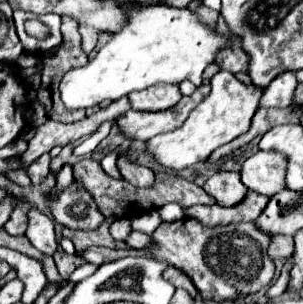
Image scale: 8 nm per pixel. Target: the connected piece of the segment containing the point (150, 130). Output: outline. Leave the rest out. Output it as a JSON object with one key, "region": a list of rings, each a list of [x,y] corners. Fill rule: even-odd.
{"region":[[[204,83],[192,95],[182,97],[180,103],[174,105],[174,109],[166,109],[166,111],[158,111],[158,113],[142,113],[142,111],[130,109],[128,113],[124,113],[118,119],[118,127],[130,139],[148,141],[154,135],[160,135],[160,133],[178,129],[186,121],[186,117],[190,115],[190,111],[202,99],[206,99],[208,93],[210,93],[210,85]]]}

